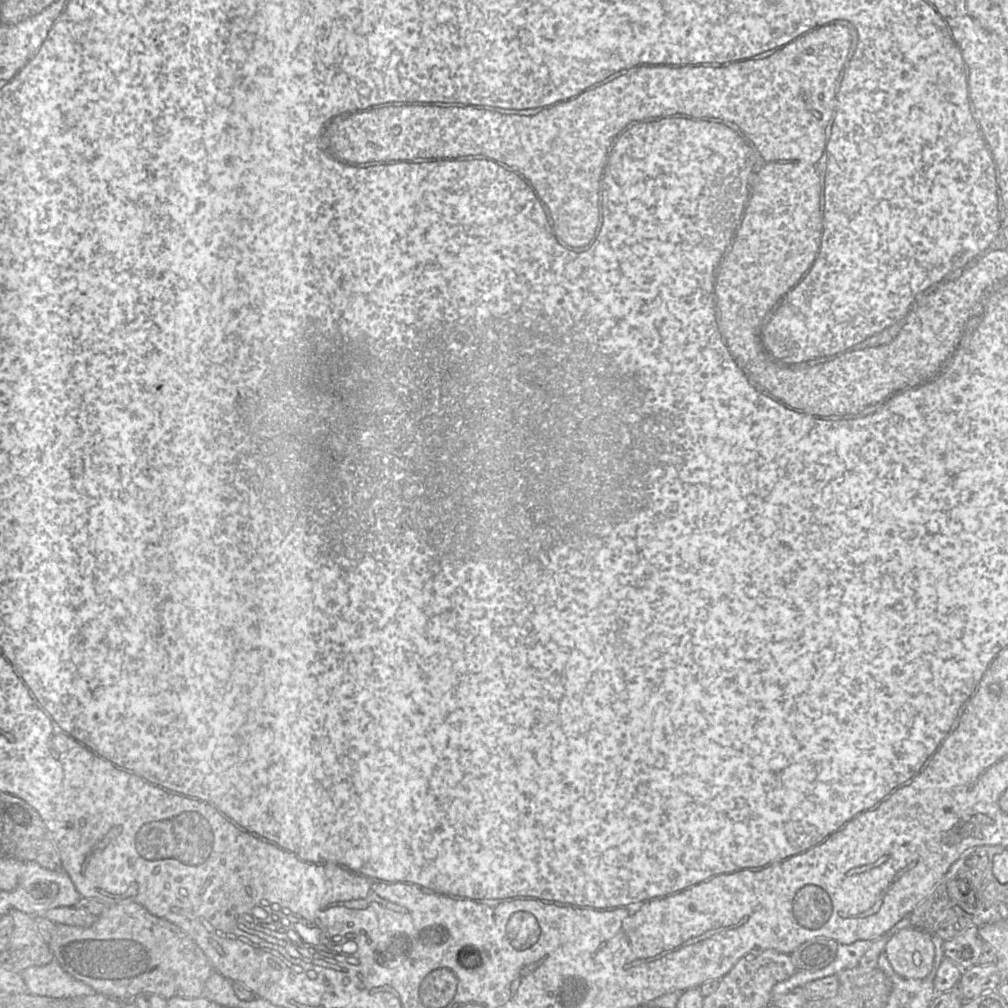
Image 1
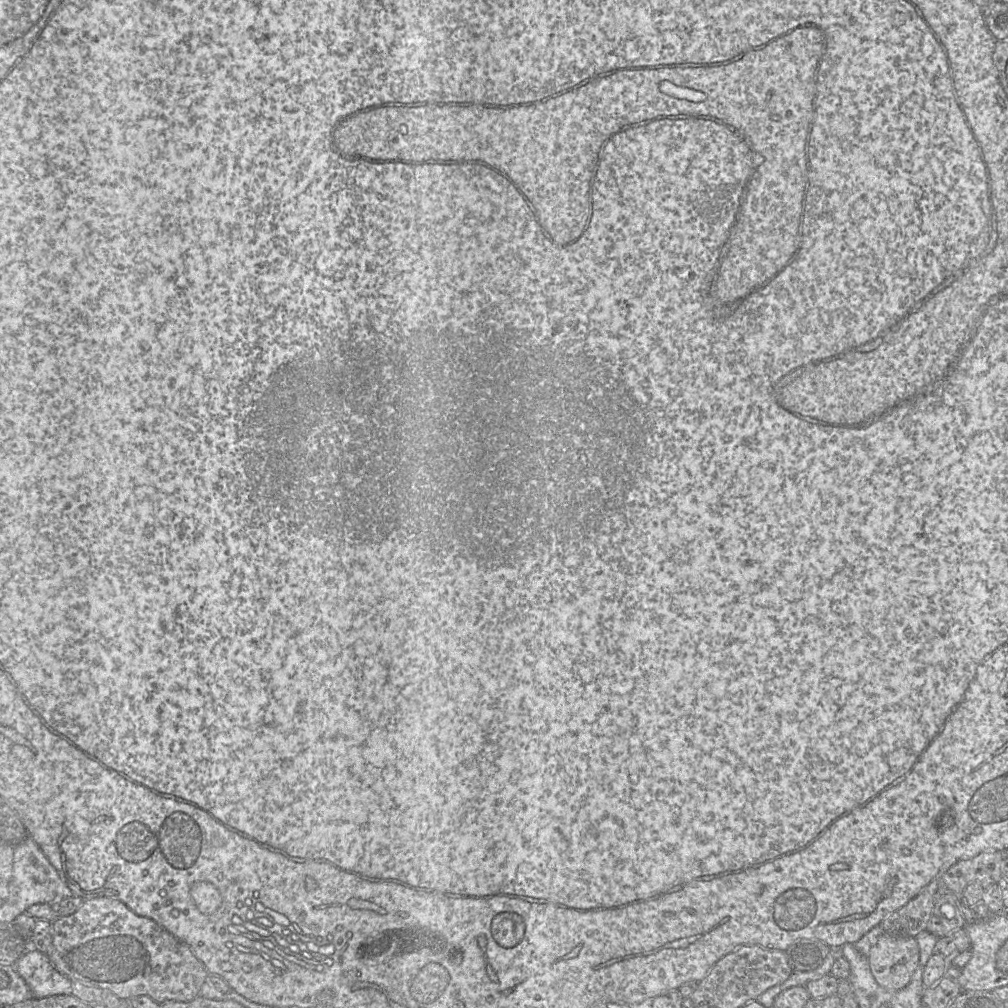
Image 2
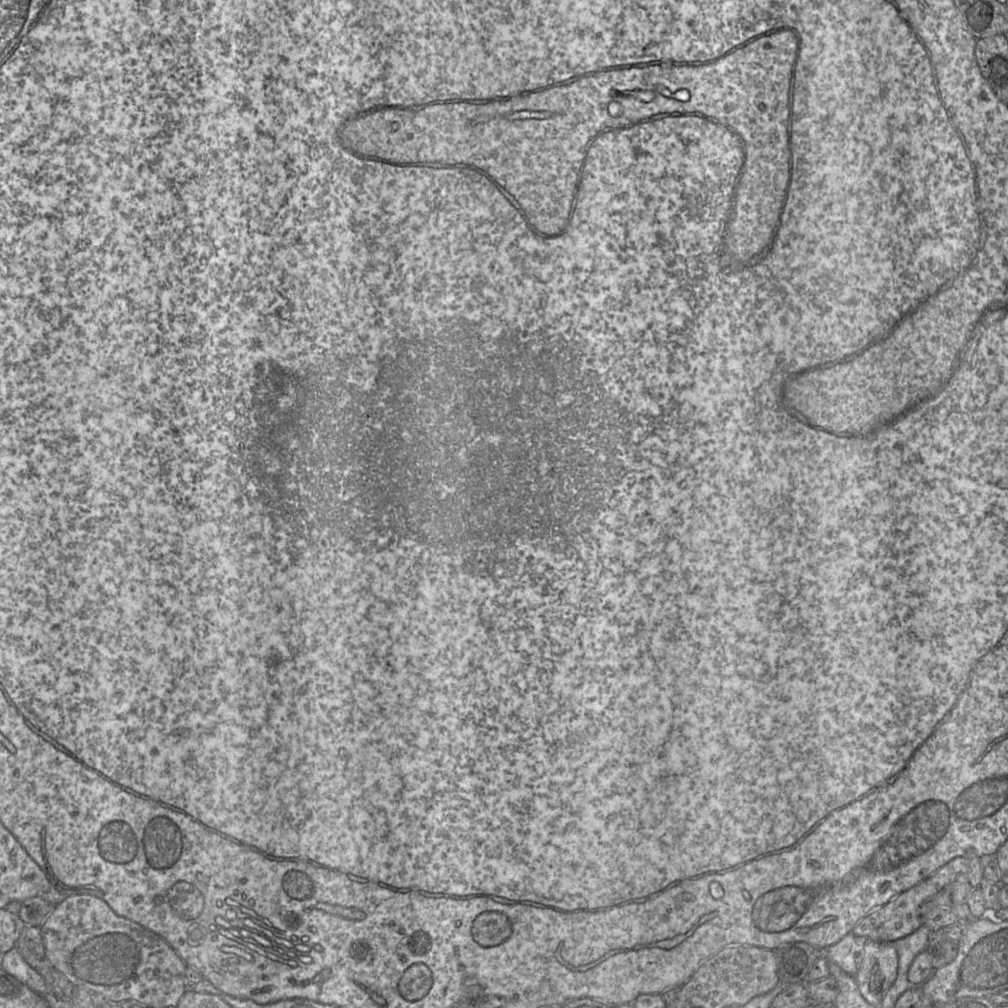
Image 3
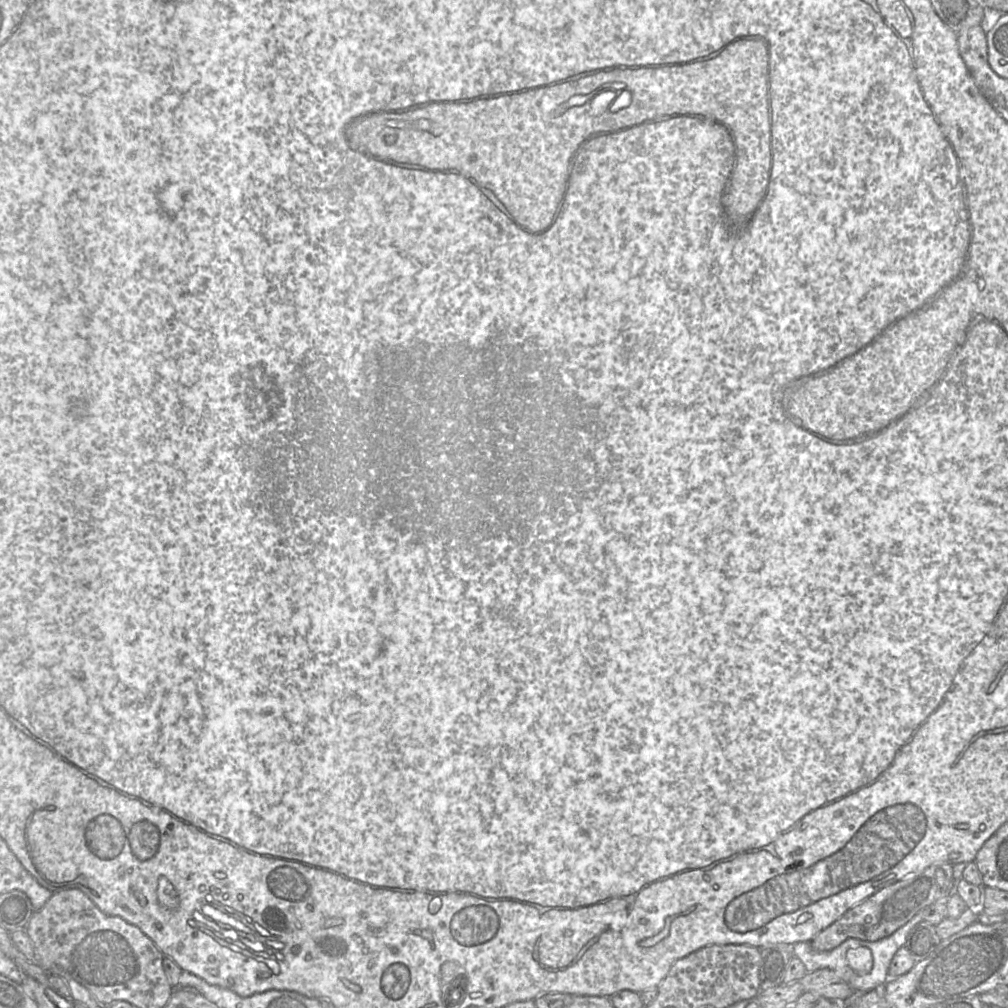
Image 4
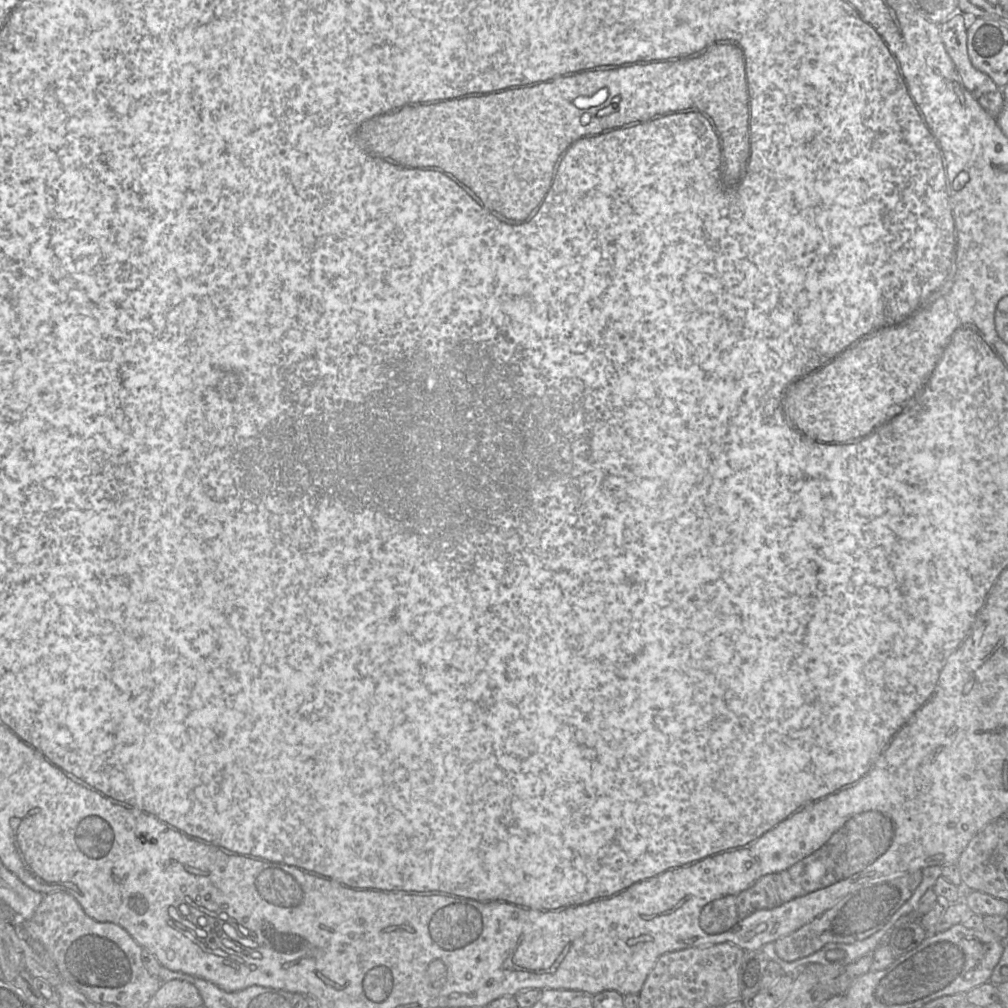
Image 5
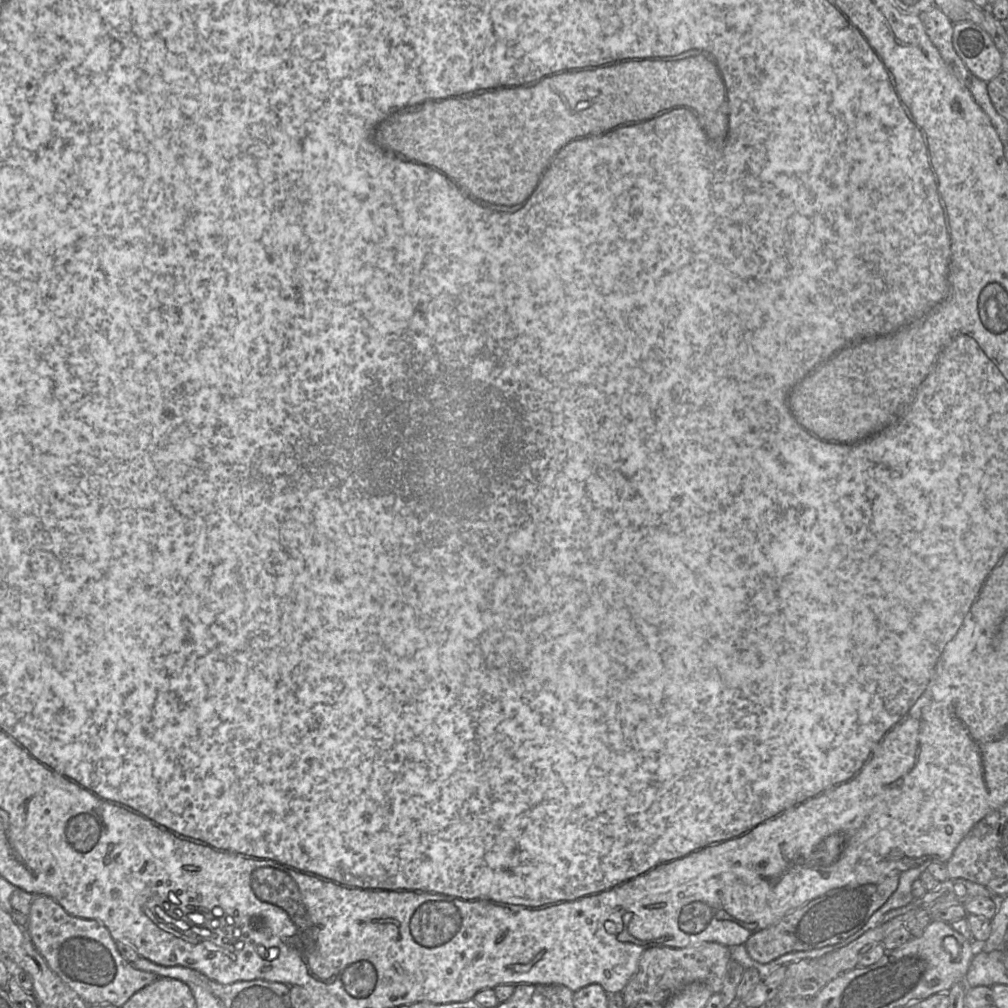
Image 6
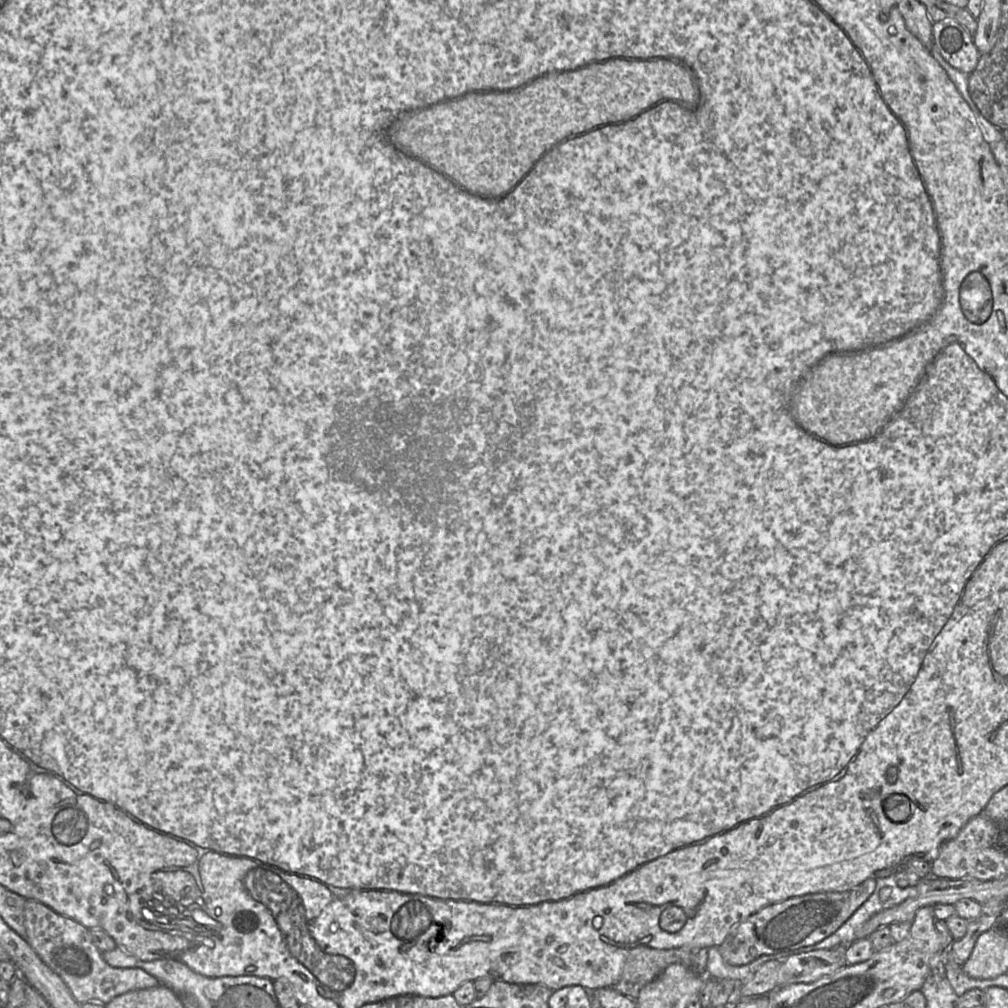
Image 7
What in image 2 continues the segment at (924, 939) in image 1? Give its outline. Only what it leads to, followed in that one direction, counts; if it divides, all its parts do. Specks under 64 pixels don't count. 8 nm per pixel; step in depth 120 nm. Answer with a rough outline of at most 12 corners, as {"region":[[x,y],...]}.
{"region":[[872,928],[853,946],[889,991],[908,985],[919,962],[915,938]]}

